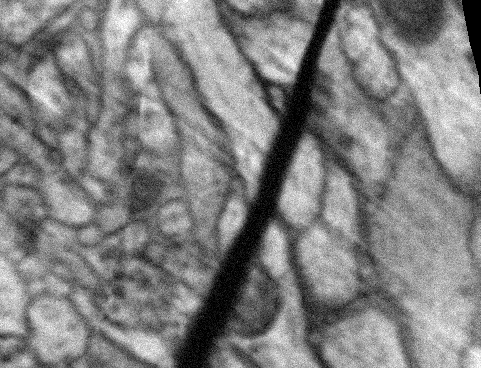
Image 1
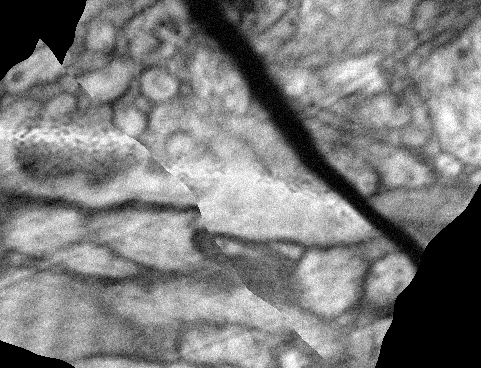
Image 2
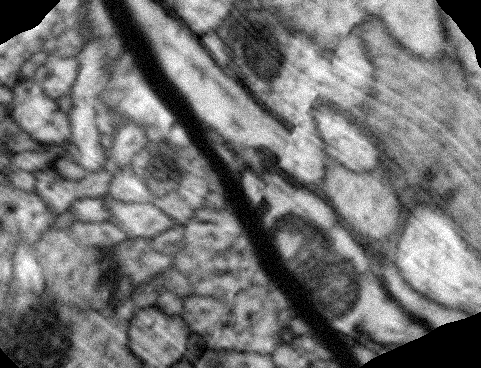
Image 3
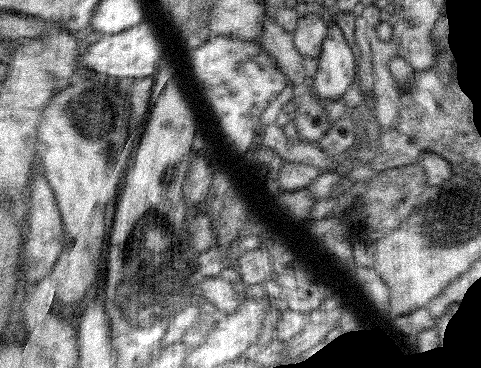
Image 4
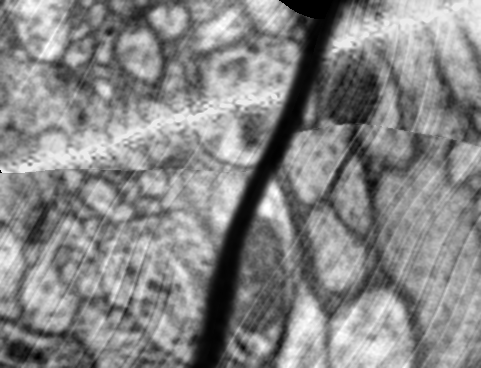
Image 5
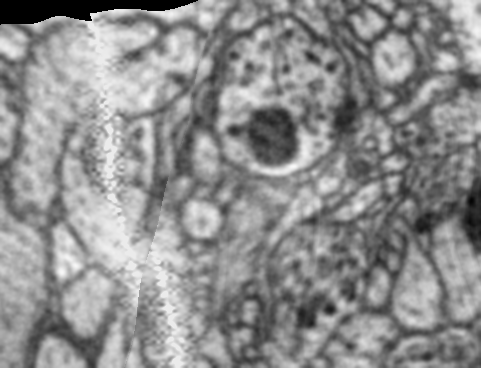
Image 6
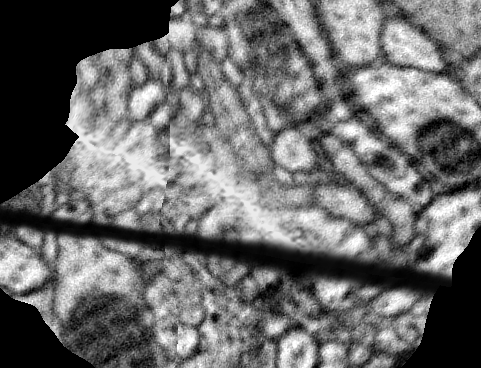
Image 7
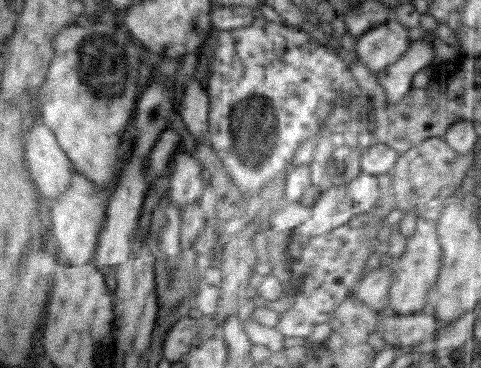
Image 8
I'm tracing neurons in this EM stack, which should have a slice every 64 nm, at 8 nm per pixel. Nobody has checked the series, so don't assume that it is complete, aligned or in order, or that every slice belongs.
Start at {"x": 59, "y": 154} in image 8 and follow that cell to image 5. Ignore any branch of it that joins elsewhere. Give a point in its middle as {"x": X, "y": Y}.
{"x": 351, "y": 200}

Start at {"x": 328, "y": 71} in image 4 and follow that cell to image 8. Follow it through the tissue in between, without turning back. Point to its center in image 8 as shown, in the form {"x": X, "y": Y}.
{"x": 382, "y": 46}

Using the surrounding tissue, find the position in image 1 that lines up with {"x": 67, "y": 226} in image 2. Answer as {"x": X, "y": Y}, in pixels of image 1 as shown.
{"x": 314, "y": 242}

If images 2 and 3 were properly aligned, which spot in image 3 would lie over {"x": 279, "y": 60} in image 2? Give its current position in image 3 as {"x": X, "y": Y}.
{"x": 102, "y": 189}

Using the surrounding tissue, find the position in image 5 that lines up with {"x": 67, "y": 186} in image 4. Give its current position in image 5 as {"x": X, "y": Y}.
{"x": 327, "y": 164}

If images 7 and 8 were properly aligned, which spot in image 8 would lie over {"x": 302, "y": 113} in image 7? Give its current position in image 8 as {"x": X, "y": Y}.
{"x": 154, "y": 209}

